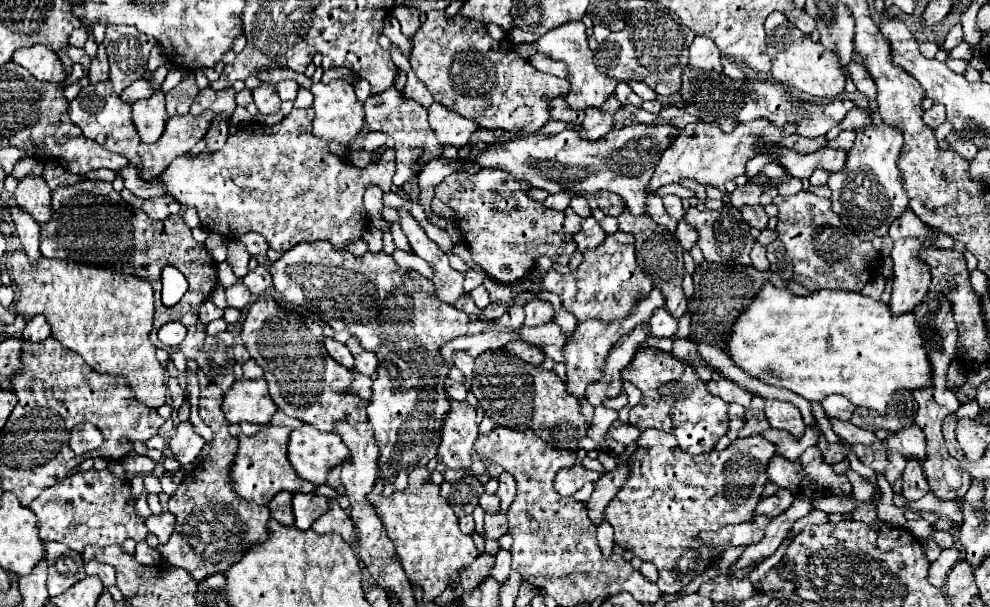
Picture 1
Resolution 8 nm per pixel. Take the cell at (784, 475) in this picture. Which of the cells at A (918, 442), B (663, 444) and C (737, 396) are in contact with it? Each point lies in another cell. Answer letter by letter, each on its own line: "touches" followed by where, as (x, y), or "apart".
A: apart
B: touches (767, 467)
C: apart

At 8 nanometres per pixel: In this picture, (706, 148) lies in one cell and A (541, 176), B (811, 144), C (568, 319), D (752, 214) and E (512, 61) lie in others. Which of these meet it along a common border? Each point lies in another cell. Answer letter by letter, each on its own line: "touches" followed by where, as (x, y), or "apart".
A: touches (658, 160)
B: touches (786, 137)
C: apart
D: apart
E: apart

